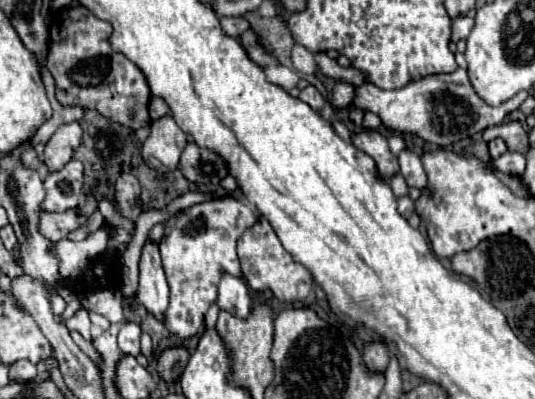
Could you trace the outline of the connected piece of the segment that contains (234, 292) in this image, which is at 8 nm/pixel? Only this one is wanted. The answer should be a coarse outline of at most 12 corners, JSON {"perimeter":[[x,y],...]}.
{"perimeter":[[231,275],[219,283],[217,305],[239,319],[251,313],[247,285]]}

